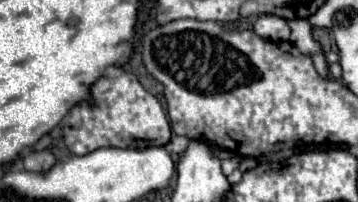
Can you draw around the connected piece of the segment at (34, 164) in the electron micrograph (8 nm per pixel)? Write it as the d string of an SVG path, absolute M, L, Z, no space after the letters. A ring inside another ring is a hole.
M42 150L42 152L30 152L24 156L24 166L30 172L48 172L56 164L56 158L52 152Z

